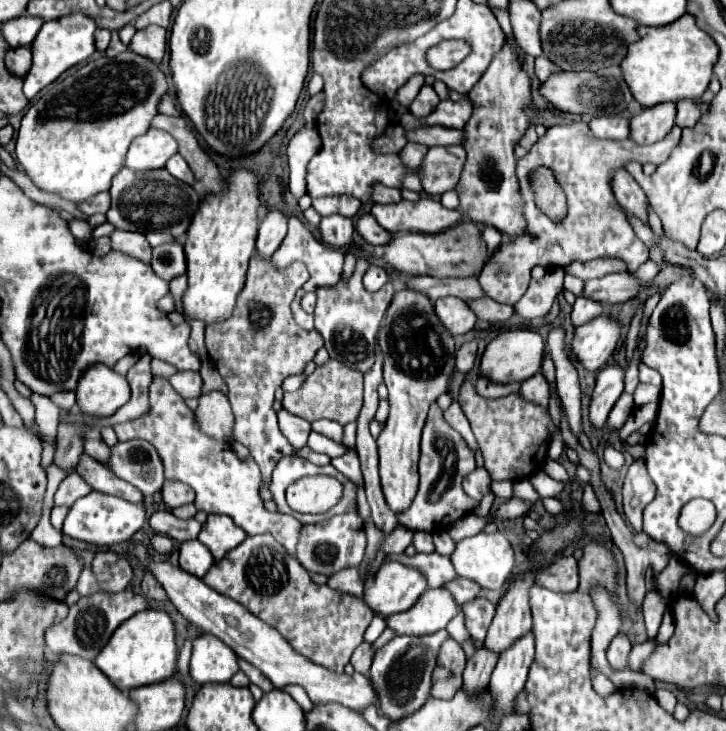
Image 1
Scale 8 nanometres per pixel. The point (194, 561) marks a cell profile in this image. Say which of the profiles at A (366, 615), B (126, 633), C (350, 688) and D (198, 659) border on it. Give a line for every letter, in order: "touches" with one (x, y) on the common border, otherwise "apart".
A: touches (208, 570)
B: apart
C: touches (189, 572)
D: apart

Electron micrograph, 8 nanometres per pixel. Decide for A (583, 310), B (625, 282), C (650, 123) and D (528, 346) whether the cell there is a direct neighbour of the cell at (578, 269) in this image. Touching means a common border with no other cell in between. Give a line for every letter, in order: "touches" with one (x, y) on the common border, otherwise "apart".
A: apart
B: touches (605, 275)
C: apart
D: apart

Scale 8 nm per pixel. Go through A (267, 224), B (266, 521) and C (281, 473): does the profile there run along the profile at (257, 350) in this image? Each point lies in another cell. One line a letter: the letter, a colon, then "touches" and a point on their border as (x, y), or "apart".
A: touches (262, 257)
B: touches (261, 477)
C: touches (273, 471)

